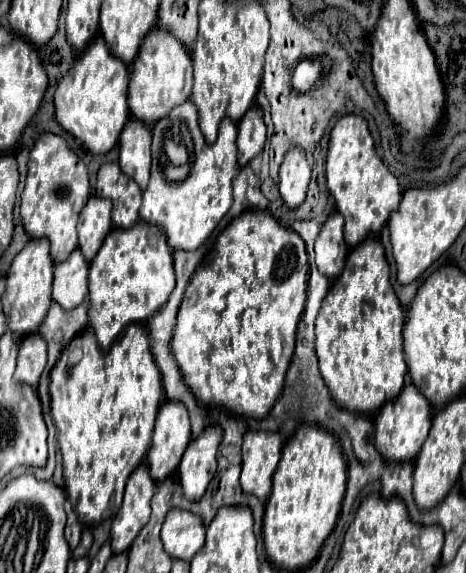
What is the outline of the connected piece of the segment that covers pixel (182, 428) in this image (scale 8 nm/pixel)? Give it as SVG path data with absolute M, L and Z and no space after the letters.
M166 401L156 417L152 447L146 455L146 465L154 481L174 475L180 459L190 443L190 419L182 403Z

